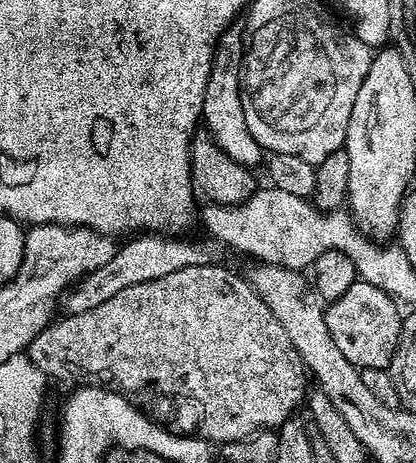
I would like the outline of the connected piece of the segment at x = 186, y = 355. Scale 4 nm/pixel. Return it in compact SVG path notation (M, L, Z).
M202 263L183 267L183 271L171 271L171 275L163 275L163 279L151 279L151 283L126 287L124 291L119 291L119 295L107 299L107 303L99 303L99 307L91 307L82 313L58 316L46 329L39 331L39 335L35 335L35 339L29 345L27 355L31 363L35 363L35 367L39 367L39 371L43 371L47 379L53 380L54 377L57 381L74 381L72 384L77 387L87 385L112 387L116 392L125 394L145 416L153 418L158 425L172 426L181 435L198 433L210 443L242 441L244 437L251 437L258 430L280 429L283 422L296 414L293 412L300 405L302 408L307 397L307 388L305 389L307 370L301 361L299 351L295 351L291 339L287 339L287 331L283 331L279 319L275 319L271 307L263 303L263 299L251 288L242 274L240 277L239 274L232 273L221 265L209 264Z

